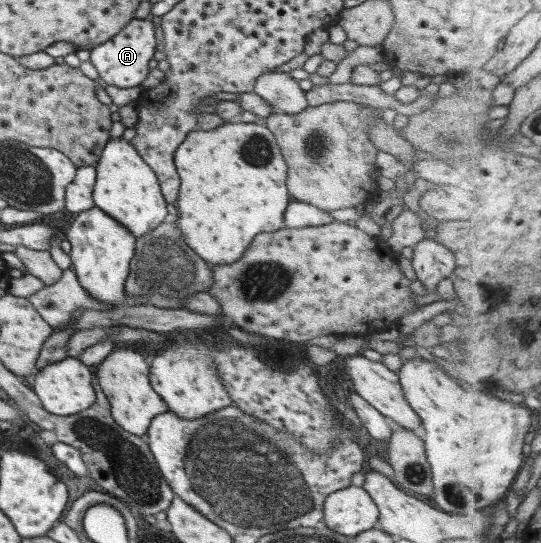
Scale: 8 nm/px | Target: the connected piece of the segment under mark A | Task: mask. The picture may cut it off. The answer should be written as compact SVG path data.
M132 18L115 36L107 39L89 50L89 60L98 73L97 81L108 85L115 85L120 89L136 87L148 75L148 61L159 47L157 26L152 24L150 18Z

